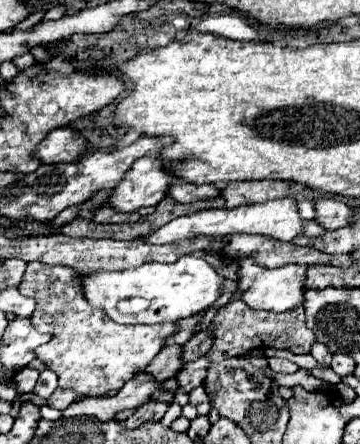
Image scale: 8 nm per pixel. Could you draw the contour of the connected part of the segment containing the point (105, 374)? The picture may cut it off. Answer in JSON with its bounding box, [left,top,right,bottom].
[19,262,175,396]

